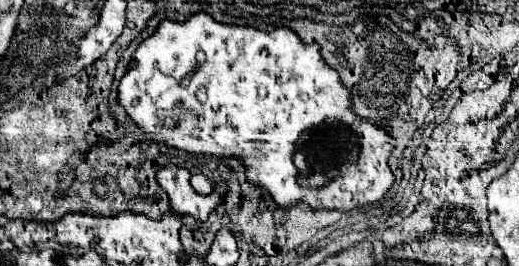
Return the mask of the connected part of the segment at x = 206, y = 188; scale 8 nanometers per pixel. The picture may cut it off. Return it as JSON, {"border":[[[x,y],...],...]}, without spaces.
{"border":[[[202,173],[192,175],[190,177],[190,185],[192,185],[192,189],[196,189],[196,193],[202,193],[202,195],[208,195],[212,191],[210,179],[206,175],[202,175]]]}

